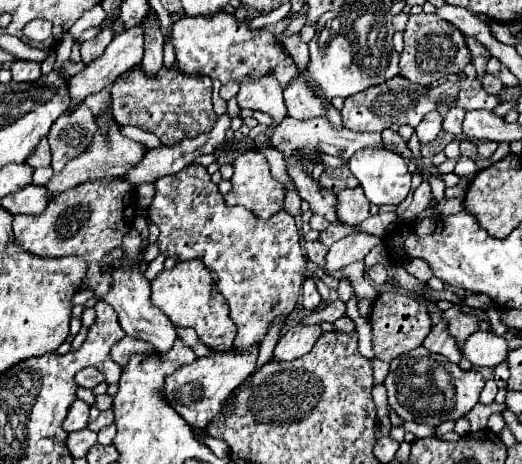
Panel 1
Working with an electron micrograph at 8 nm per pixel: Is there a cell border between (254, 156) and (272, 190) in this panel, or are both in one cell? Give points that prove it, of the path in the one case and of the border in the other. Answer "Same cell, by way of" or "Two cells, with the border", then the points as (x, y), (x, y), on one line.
Same cell, by way of (256, 173)

